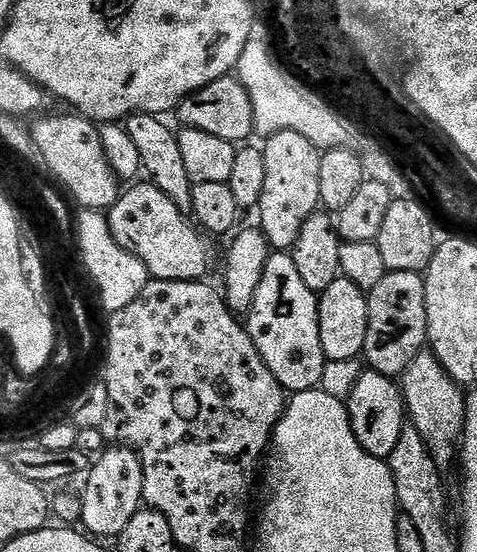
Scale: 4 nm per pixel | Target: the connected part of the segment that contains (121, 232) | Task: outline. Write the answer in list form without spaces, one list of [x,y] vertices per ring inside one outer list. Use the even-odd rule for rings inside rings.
[[[137,182],[126,187],[114,202],[113,207],[108,209],[109,229],[115,242],[119,242],[119,246],[123,246],[123,250],[135,254],[135,258],[139,258],[139,262],[143,262],[143,266],[147,266],[150,277],[154,280],[204,281],[208,277],[205,275],[209,272],[208,242],[210,243],[210,241],[202,235],[196,223],[188,215],[180,212],[179,208],[175,206],[175,202],[163,190],[159,190],[152,182],[141,183]]]

